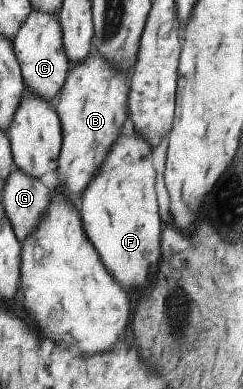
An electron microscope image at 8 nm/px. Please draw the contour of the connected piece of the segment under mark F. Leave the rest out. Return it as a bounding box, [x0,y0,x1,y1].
[80,124,162,289]

